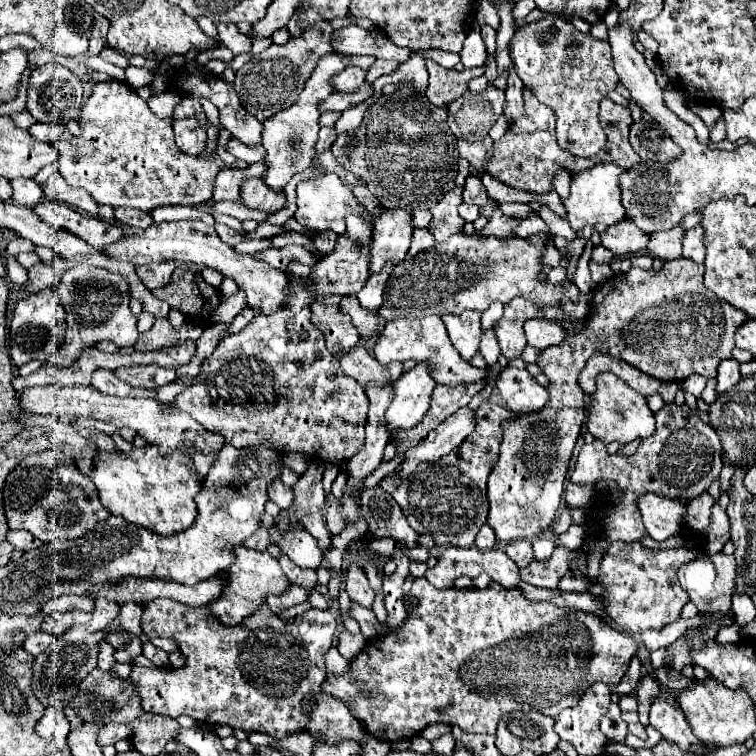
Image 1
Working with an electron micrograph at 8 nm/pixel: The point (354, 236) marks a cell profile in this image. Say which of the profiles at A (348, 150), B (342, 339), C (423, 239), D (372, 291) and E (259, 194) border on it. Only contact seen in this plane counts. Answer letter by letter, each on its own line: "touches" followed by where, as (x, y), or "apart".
A: apart
B: touches (330, 292)
C: apart
D: touches (362, 286)
E: apart

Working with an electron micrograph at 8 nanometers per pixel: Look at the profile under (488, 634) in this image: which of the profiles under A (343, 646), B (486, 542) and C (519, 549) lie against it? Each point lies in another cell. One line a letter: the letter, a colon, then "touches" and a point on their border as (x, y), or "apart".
A: touches (360, 652)
B: apart
C: apart

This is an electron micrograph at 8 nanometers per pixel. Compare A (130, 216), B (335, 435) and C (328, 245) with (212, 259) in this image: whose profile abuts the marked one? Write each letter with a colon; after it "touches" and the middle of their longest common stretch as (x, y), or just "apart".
A: touches (143, 229)
B: touches (282, 304)
C: apart

